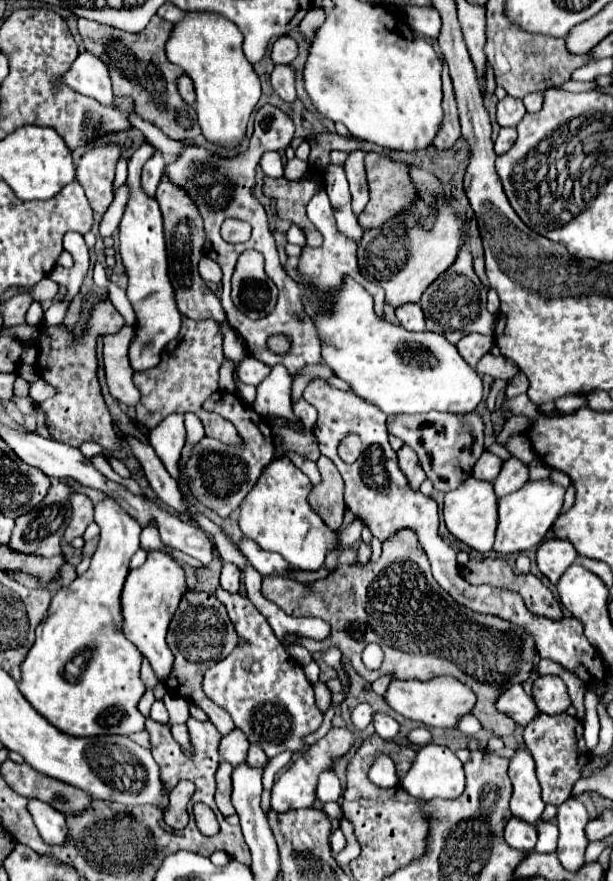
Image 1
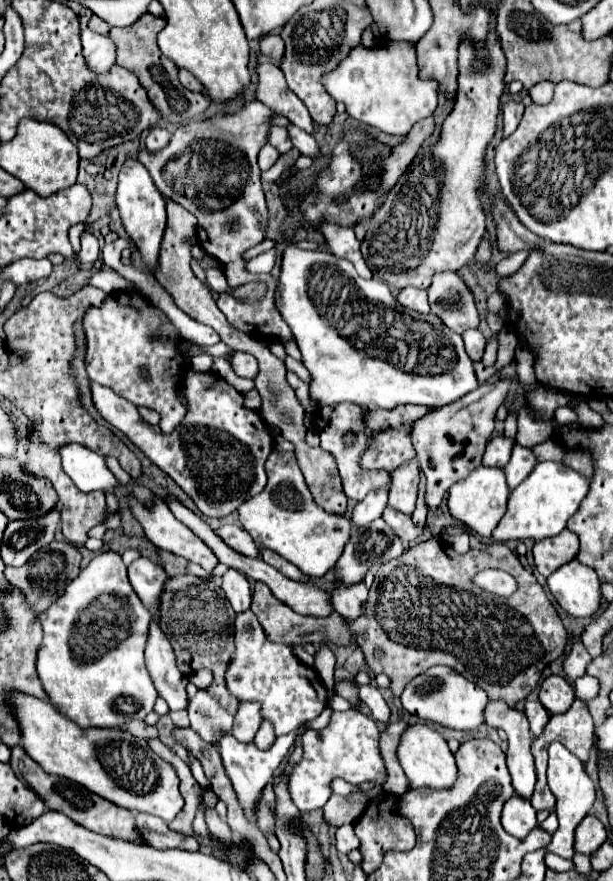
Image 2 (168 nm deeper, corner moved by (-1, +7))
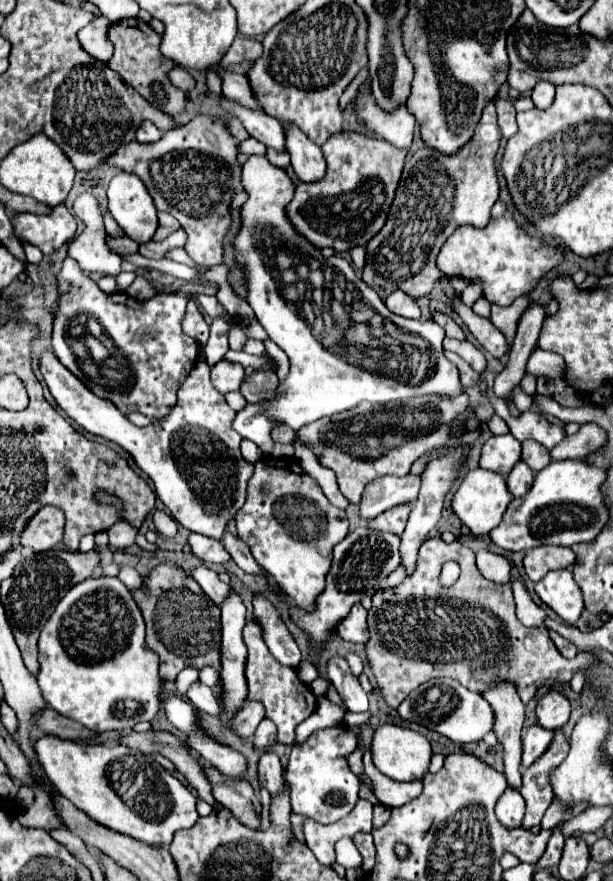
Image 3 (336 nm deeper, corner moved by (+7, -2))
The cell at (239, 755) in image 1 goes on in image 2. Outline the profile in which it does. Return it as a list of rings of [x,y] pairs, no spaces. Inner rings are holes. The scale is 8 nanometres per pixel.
[[[241,703],[235,715],[235,725],[231,735],[241,743],[251,743],[261,725],[261,715],[257,703]]]

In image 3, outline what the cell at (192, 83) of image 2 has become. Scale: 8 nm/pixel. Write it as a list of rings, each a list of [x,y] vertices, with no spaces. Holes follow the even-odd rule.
[[[179,66],[169,72],[169,78],[171,78],[173,86],[177,86],[177,88],[183,90],[183,92],[191,92],[191,90],[195,88],[195,78],[193,78],[187,70],[183,70],[183,68],[179,68]]]

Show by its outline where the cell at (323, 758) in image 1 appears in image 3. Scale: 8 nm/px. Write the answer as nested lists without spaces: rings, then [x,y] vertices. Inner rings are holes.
[[[333,726],[313,732],[305,742],[295,744],[289,756],[285,778],[291,784],[293,812],[313,818],[319,824],[333,824],[345,818],[359,800],[359,778],[351,772],[347,756],[357,748],[357,738],[347,726]]]

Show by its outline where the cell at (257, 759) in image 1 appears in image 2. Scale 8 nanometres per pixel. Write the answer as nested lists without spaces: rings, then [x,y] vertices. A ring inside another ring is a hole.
[[[261,723],[261,727],[259,727],[253,743],[255,743],[259,749],[269,749],[269,747],[273,745],[273,741],[275,741],[273,729],[269,727],[269,723]]]

